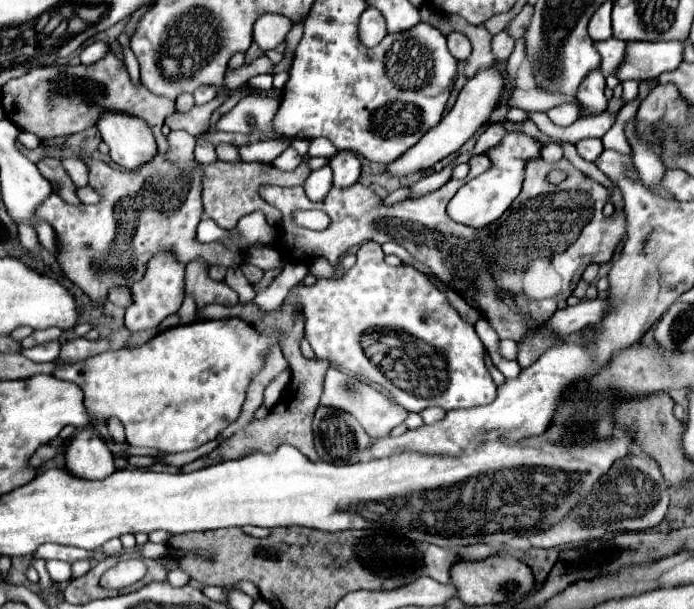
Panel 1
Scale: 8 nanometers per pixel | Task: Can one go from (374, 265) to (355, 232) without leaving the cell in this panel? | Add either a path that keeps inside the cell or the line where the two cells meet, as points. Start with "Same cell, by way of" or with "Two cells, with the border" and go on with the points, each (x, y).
Two cells, with the border (356, 249), (360, 245), (363, 245), (366, 241), (375, 241), (382, 245)

